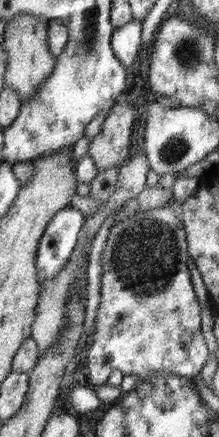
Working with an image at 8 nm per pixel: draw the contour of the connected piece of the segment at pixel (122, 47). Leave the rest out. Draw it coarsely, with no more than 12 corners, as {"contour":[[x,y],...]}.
{"contour":[[142,22],[116,27],[112,49],[125,68],[141,50]]}

